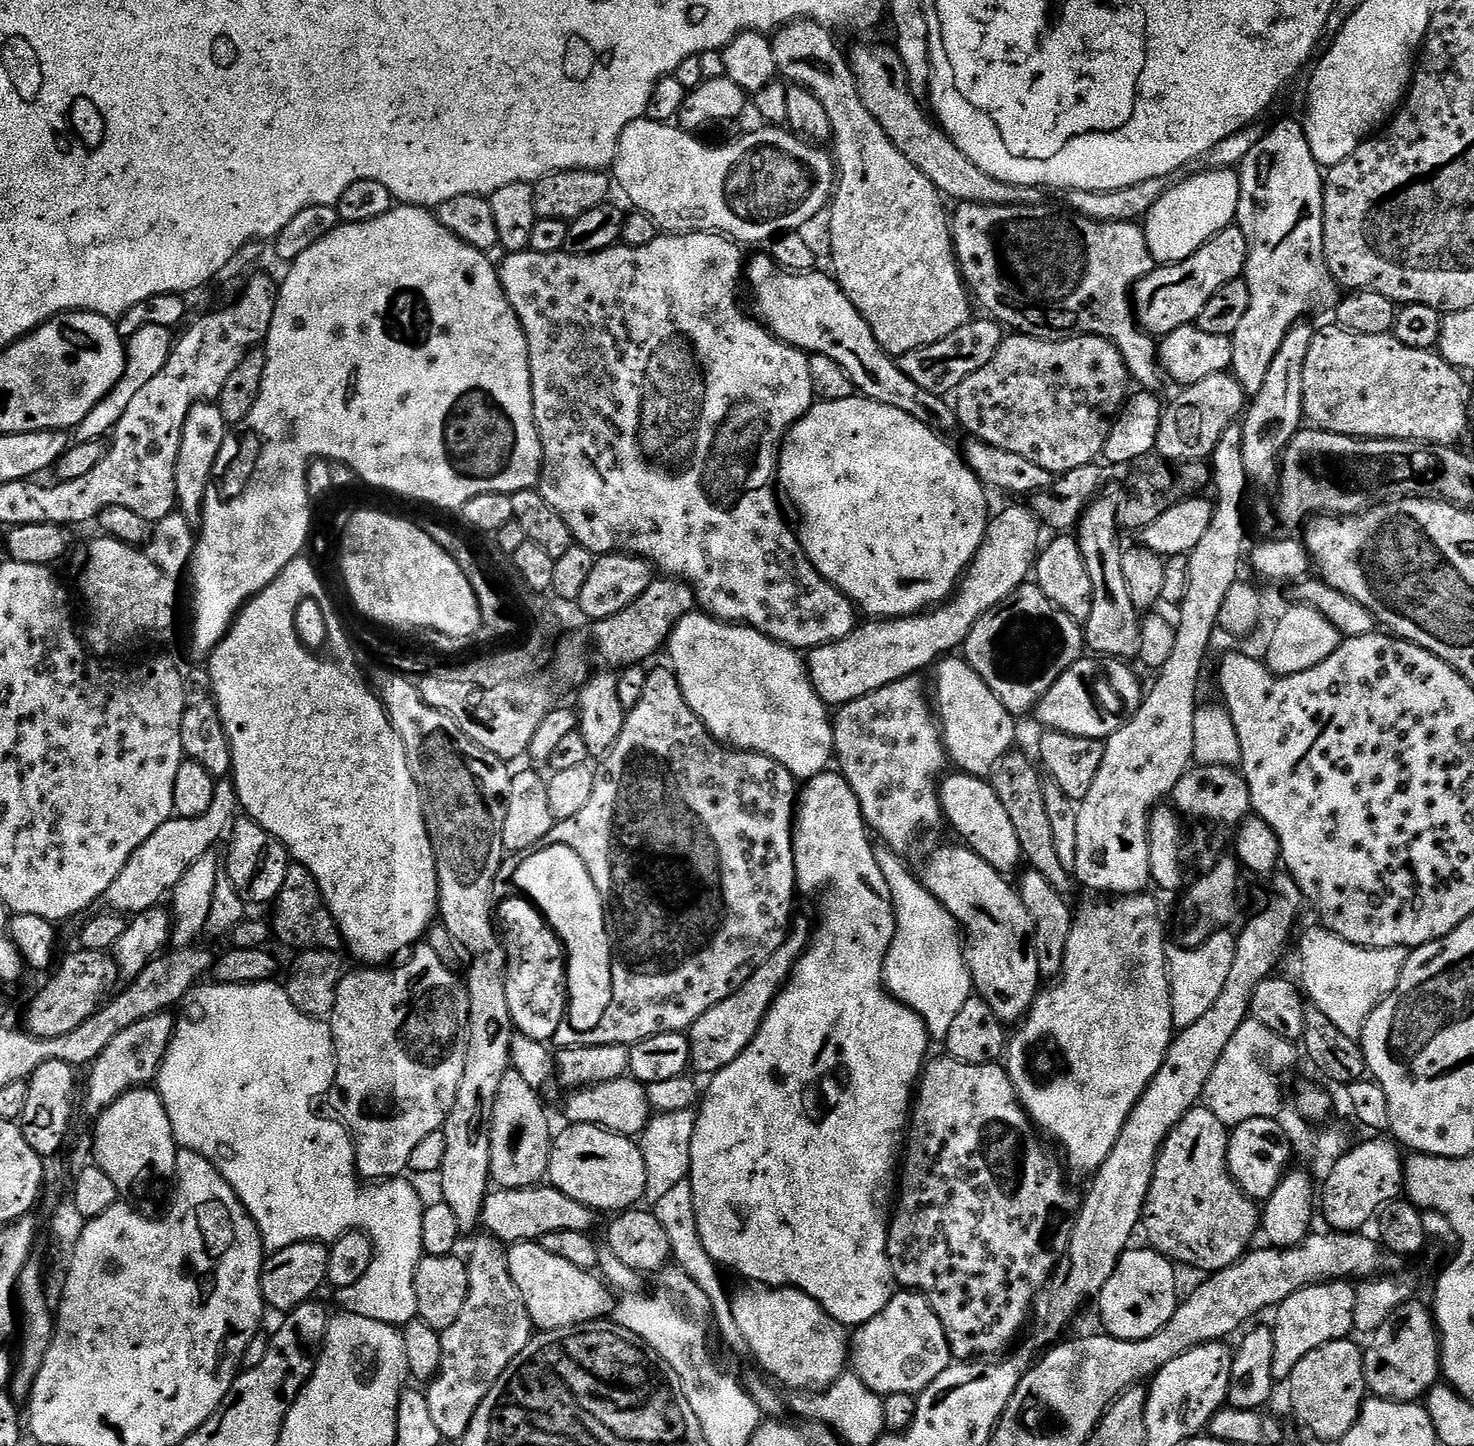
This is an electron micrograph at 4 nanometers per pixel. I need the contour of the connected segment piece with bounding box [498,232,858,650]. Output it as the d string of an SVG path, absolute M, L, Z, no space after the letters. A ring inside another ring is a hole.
M691 232L685 236L658 234L650 246L617 246L585 256L565 251L554 254L538 254L531 250L510 252L498 271L502 290L514 314L518 314L518 322L526 334L534 422L542 446L538 490L542 498L546 498L546 502L562 514L562 522L570 526L573 541L601 556L609 556L611 552L641 556L653 569L660 571L661 568L664 571L661 573L684 580L692 587L696 591L697 605L709 616L758 630L788 648L811 650L849 636L857 627L858 612L852 601L822 578L822 574L808 561L799 535L788 529L776 501L784 437L814 403L809 353L773 336L747 311L740 312L736 305L736 283L741 283L742 265L746 260L740 251L742 248L737 241L714 232Z

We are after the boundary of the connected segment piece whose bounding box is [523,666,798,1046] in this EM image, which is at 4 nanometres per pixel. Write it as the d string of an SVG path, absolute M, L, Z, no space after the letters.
M664 666L664 668L656 668L654 670L652 668L647 675L641 700L633 709L627 711L625 725L622 726L622 732L618 735L618 740L614 743L613 748L605 754L604 758L599 761L596 768L596 777L594 778L594 794L590 794L590 802L586 802L586 806L578 814L574 814L574 818L566 818L555 824L550 830L550 834L546 834L546 838L542 838L542 842L536 844L535 850L529 851L523 857L527 864L584 864L584 870L588 872L588 878L594 884L598 884L598 888L602 888L602 892L598 892L600 894L598 898L600 898L600 902L604 906L604 920L606 920L606 922L602 922L602 930L604 930L606 948L608 948L608 1000L604 1004L604 1010L602 1010L598 1022L594 1024L594 1032L590 1032L590 1034L584 1032L584 1038L580 1038L580 1046L587 1046L589 1044L622 1044L631 1046L637 1044L642 1038L650 1038L654 1034L662 1034L663 1032L687 1033L692 1024L698 1022L698 1018L702 1018L702 1014L706 1014L706 1010L710 1010L710 1006L730 998L730 994L737 992L750 978L750 974L754 974L754 970L758 970L758 966L762 966L770 959L774 954L774 950L778 946L782 946L782 942L788 937L790 925L794 920L794 915L792 916L792 899L798 896L796 871L794 870L794 846L792 845L792 830L798 803L798 781L796 777L792 776L790 770L786 770L786 766L782 766L774 758L763 756L757 752L733 750L721 744L720 741L715 740L708 733L708 727L698 718L698 714L694 714L694 710L690 710L690 706L678 686L678 678L671 667Z

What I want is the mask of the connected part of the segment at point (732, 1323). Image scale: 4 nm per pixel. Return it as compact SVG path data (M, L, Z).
M689 1179L678 1182L672 1189L667 1191L658 1202L652 1205L652 1211L658 1222L661 1222L663 1229L666 1230L667 1237L671 1240L671 1250L673 1261L679 1271L696 1287L697 1293L704 1299L706 1298L712 1312L712 1322L716 1326L724 1340L724 1344L733 1352L734 1355L744 1355L745 1358L751 1357L752 1351L742 1338L742 1332L738 1327L738 1322L734 1319L732 1310L732 1301L729 1293L726 1294L722 1282L721 1269L719 1265L713 1262L706 1248L701 1244L701 1238L698 1234L697 1218L694 1215L693 1188Z

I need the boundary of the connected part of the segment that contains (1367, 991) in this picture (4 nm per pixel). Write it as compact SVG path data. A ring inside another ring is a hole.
M1323 926L1315 927L1306 929L1300 940L1303 991L1314 1007L1322 1010L1322 1014L1326 1014L1326 1018L1346 1034L1346 1038L1359 1041L1370 1014L1392 993L1394 986L1398 986L1409 949L1363 948L1346 942Z

